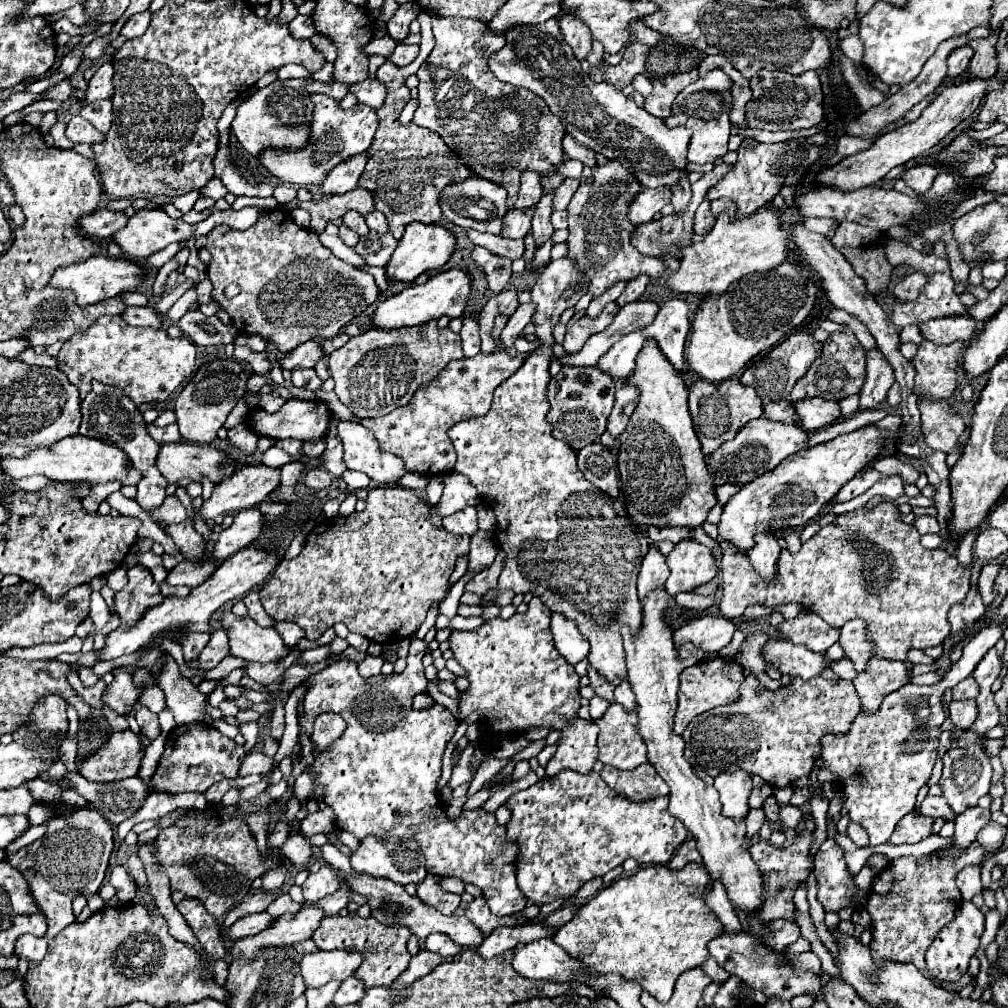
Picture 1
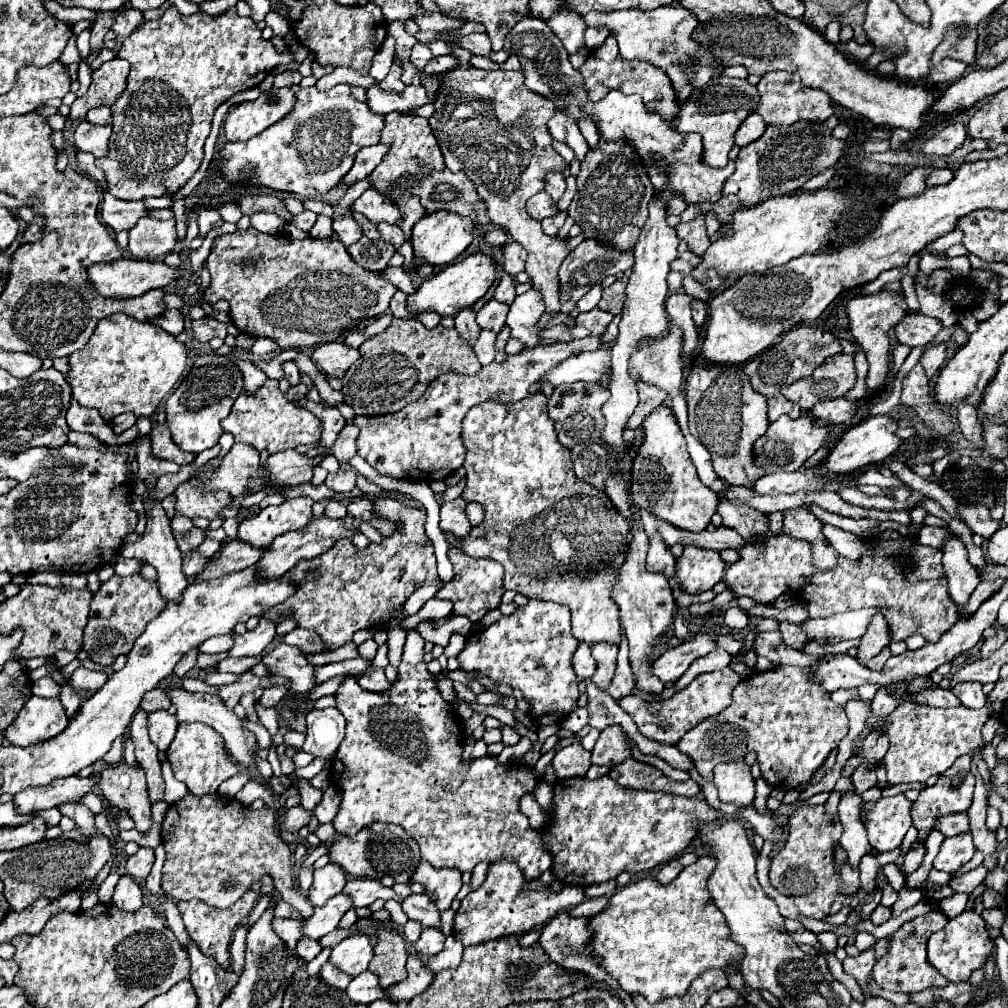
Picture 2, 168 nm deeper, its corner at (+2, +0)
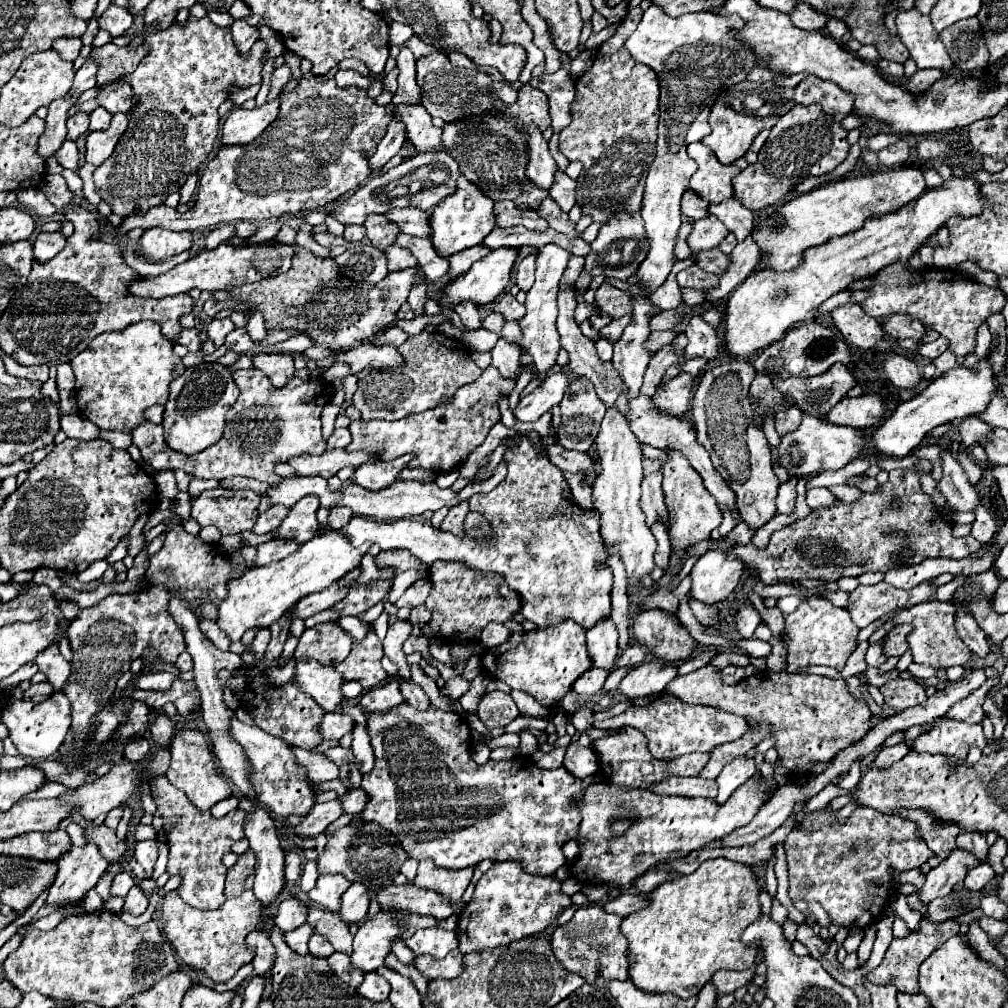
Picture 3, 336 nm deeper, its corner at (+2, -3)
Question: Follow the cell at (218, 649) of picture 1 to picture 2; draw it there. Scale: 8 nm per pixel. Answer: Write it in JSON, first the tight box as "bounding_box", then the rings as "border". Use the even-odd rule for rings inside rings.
{"bounding_box":[228,619,276,657],"border":[[[260,619],[258,627],[252,629],[252,631],[246,631],[244,635],[230,633],[234,637],[234,645],[228,651],[228,655],[230,657],[244,657],[244,655],[246,657],[256,657],[256,655],[260,655],[270,645],[270,641],[276,637],[274,629],[276,629],[274,621]]]}

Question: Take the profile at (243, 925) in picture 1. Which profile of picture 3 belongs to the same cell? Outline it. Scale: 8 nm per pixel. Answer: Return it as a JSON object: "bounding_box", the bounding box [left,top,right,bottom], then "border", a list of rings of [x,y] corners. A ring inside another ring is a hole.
{"bounding_box":[286,924,314,954],"border":[[[302,924],[300,928],[286,934],[288,946],[298,954],[308,954],[308,940],[314,934],[314,928],[310,924]]]}

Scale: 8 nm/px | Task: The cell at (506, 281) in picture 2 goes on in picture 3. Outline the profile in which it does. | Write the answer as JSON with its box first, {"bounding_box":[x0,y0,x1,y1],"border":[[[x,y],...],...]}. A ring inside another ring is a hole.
{"bounding_box":[494,294,526,320],"border":[[[502,294],[494,306],[494,312],[502,314],[506,320],[520,320],[526,314],[526,308],[512,294]]]}

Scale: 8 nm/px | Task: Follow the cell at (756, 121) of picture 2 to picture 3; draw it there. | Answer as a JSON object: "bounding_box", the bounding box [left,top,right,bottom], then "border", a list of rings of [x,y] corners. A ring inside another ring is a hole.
{"bounding_box":[746,130,770,164],"border":[[[764,130],[756,140],[754,140],[754,144],[752,144],[752,148],[750,148],[750,152],[746,154],[746,160],[750,162],[750,164],[754,164],[756,162],[756,156],[758,156],[758,152],[760,152],[760,148],[762,148],[762,144],[766,142],[766,138],[768,138],[768,134],[770,134],[770,130]]]}

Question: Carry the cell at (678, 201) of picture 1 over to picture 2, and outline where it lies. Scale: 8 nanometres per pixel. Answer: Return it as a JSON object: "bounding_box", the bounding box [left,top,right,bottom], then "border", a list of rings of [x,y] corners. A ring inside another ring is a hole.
{"bounding_box":[676,217,710,255],"border":[[[696,217],[694,221],[688,221],[688,223],[678,223],[676,225],[676,233],[680,239],[684,239],[688,243],[688,247],[696,253],[696,255],[702,255],[704,249],[708,249],[710,241],[708,241],[708,235],[706,235],[706,225],[704,225],[704,217]]]}

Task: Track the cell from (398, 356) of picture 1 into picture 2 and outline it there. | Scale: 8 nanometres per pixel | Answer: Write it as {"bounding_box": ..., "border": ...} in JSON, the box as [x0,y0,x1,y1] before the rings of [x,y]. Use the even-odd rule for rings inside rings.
{"bounding_box":[340,319,480,415],"border":[[[392,319],[390,327],[364,341],[358,351],[360,359],[340,379],[344,401],[356,415],[396,413],[404,405],[420,399],[428,383],[438,375],[446,371],[472,375],[480,369],[474,349],[460,341],[456,329],[426,329],[416,319]],[[386,401],[394,401],[394,407],[386,407]]]}

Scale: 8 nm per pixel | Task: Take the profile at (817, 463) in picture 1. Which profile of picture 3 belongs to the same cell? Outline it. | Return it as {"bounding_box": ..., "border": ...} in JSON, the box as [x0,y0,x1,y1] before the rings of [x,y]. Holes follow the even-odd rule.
{"bounding_box":[872,358,996,458],"border":[[[988,358],[980,360],[978,370],[968,370],[964,366],[954,368],[950,372],[942,374],[940,378],[932,380],[928,384],[928,388],[924,388],[920,394],[916,394],[908,402],[902,402],[896,408],[896,412],[890,418],[886,418],[882,422],[882,426],[874,432],[872,446],[876,446],[876,450],[880,454],[904,458],[936,426],[948,424],[956,418],[966,418],[966,416],[972,416],[972,414],[980,414],[988,406],[988,400],[992,400],[994,394],[996,394],[994,372],[992,372],[992,366],[990,366]]]}

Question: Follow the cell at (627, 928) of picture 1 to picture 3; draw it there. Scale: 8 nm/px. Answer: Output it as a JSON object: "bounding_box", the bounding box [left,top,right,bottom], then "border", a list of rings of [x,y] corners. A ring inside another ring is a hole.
{"bounding_box":[622,858,760,998],"border":[[[728,858],[706,860],[694,874],[678,876],[670,882],[660,884],[648,894],[650,904],[640,912],[624,918],[622,932],[628,938],[630,950],[630,980],[644,992],[672,992],[680,998],[690,998],[718,970],[748,970],[758,954],[758,944],[742,944],[740,936],[746,926],[760,918],[760,884],[752,866],[732,862]]]}

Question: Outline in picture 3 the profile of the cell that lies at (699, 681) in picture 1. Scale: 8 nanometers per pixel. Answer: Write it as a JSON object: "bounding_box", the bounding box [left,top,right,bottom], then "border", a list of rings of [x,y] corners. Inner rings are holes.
{"bounding_box":[602,694,748,760],"border":[[[666,694],[652,702],[650,706],[630,706],[622,714],[604,722],[602,728],[614,730],[618,726],[634,726],[648,738],[650,752],[660,760],[672,760],[692,752],[710,752],[720,744],[742,738],[748,732],[748,722],[742,716],[712,708],[712,706],[694,706],[678,700],[672,694]]]}

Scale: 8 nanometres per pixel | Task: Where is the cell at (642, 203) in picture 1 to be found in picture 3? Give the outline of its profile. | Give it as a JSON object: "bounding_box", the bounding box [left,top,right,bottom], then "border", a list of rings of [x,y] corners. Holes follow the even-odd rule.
{"bounding_box":[682,190,710,220],"border":[[[688,190],[684,192],[684,198],[682,198],[682,214],[690,220],[700,220],[700,218],[706,218],[710,212],[708,212],[708,206],[710,202],[702,200],[694,190]]]}

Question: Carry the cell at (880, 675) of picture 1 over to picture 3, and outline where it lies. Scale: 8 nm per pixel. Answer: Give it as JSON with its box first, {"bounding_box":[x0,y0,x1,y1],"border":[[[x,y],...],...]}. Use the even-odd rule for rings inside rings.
{"bounding_box":[866,640,886,668],"border":[[[882,640],[870,644],[870,648],[866,652],[866,662],[872,668],[878,668],[878,666],[882,666],[886,662],[886,656],[884,656],[884,650],[882,650]]]}

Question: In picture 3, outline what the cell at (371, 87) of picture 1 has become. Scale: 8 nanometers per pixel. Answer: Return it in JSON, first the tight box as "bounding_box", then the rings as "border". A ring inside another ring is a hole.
{"bounding_box":[394,104,444,152],"border":[[[422,104],[396,108],[394,116],[400,116],[400,120],[404,120],[406,130],[410,134],[410,144],[418,152],[440,152],[440,150],[444,150],[442,128],[434,128],[432,116],[428,116],[428,112],[424,112]]]}

